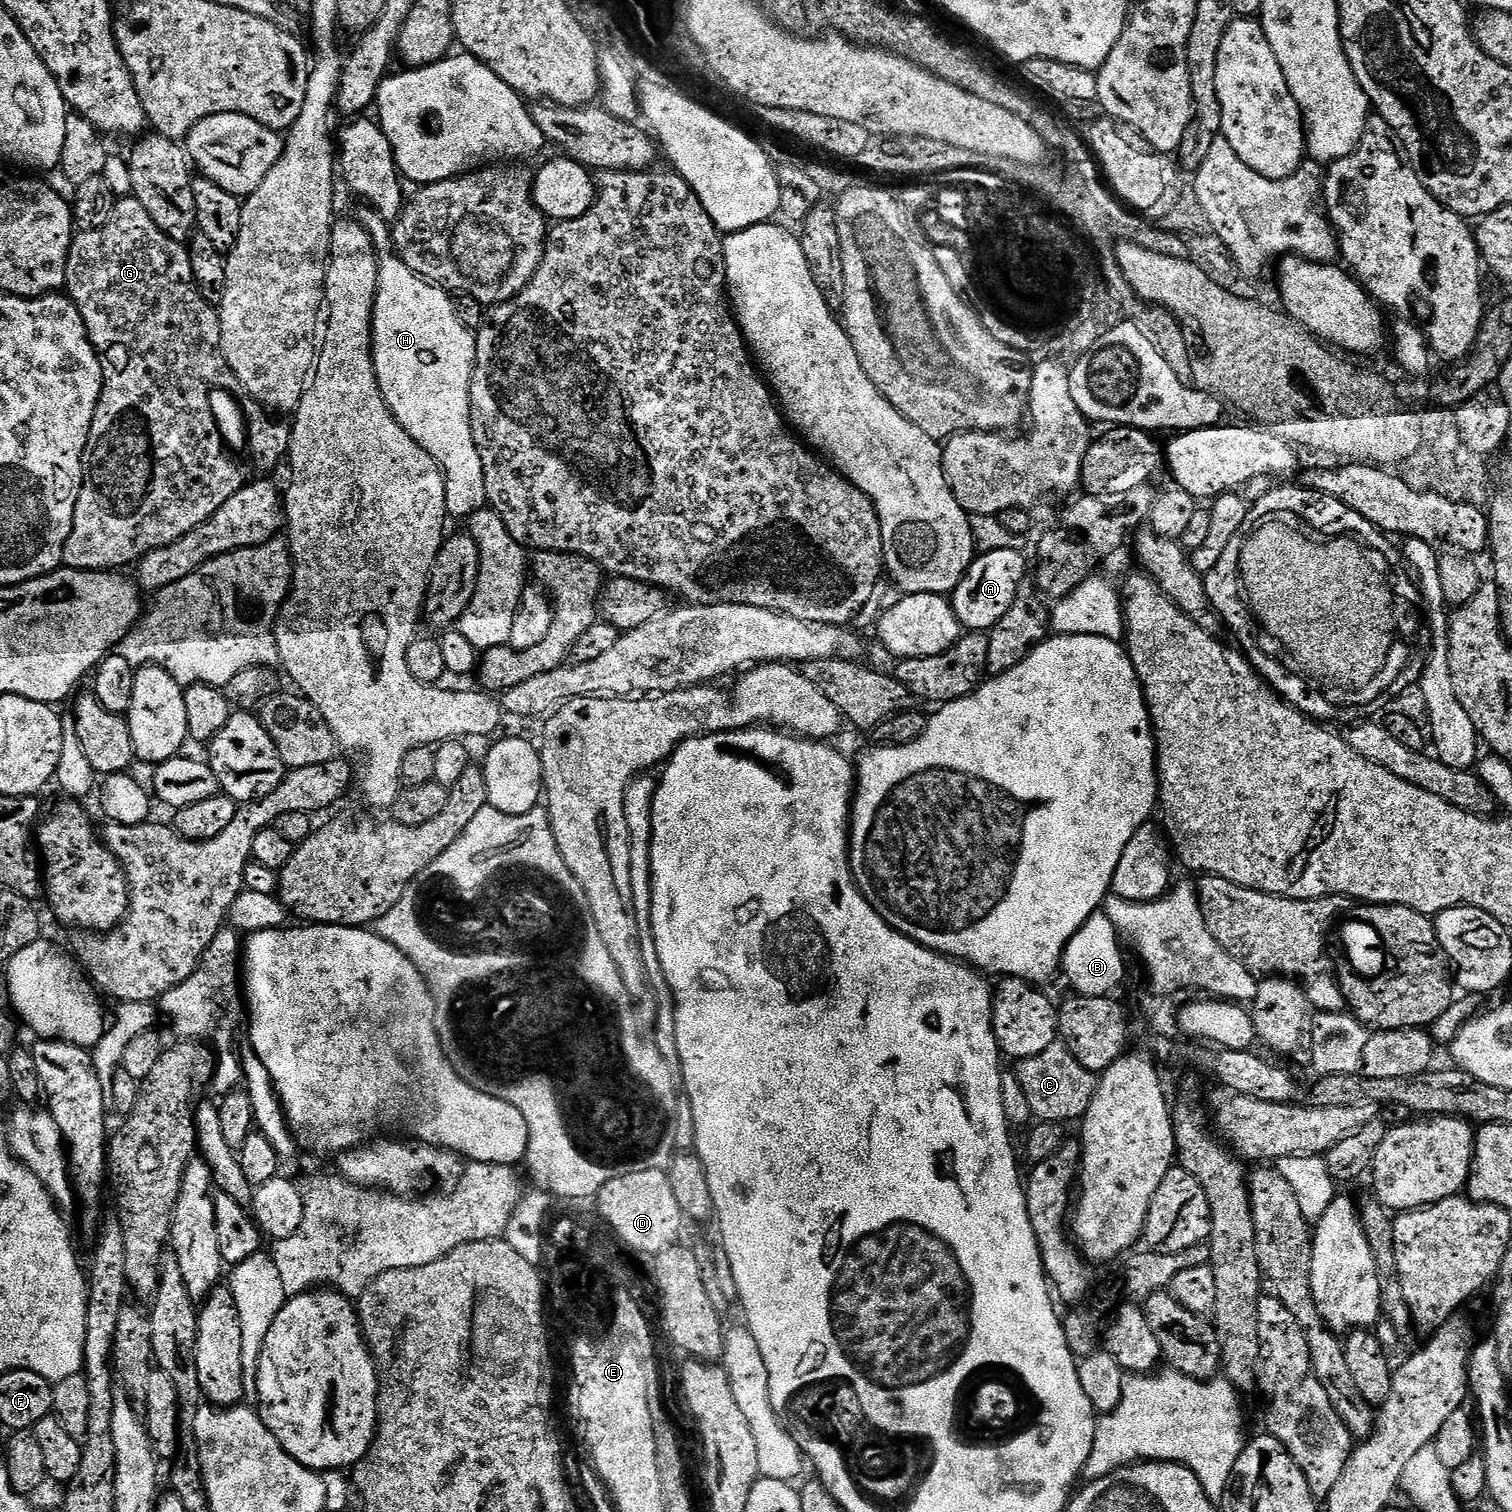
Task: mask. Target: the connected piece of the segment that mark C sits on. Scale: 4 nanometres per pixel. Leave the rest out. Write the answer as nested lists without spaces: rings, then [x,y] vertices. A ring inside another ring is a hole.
[[[1057,1042],[1046,1046],[1042,1054],[1019,1061],[1014,1068],[1022,1091],[1030,1104],[1030,1110],[1037,1121],[1060,1124],[1064,1120],[1079,1121],[1087,1113],[1087,1108],[1094,1100],[1097,1073],[1086,1070],[1078,1058],[1064,1045]]]

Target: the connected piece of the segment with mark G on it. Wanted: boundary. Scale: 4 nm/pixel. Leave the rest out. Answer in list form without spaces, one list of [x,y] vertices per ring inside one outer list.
[[[135,198],[117,199],[110,214],[109,221],[101,229],[89,232],[77,231],[72,237],[66,278],[64,279],[67,295],[78,306],[78,314],[82,314],[82,322],[88,331],[88,337],[96,350],[96,357],[102,366],[104,385],[98,398],[98,406],[94,410],[94,422],[90,426],[90,438],[84,451],[84,481],[78,494],[78,506],[74,506],[74,522],[70,530],[70,538],[66,538],[63,567],[82,570],[83,572],[111,572],[124,570],[124,567],[135,565],[147,552],[158,550],[162,546],[171,546],[196,528],[201,528],[238,490],[246,483],[244,468],[235,464],[228,455],[224,439],[216,425],[214,414],[210,410],[210,398],[213,388],[226,376],[224,353],[220,351],[220,313],[213,305],[202,298],[198,286],[194,282],[194,274],[190,270],[190,258],[187,247],[181,241],[162,234],[158,226],[154,226],[154,218],[146,214],[146,206]]]

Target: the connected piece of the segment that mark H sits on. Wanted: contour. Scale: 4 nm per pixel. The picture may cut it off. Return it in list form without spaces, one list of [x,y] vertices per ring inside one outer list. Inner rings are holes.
[[[373,210],[367,212],[362,216],[362,223],[372,235],[376,254],[380,258],[378,290],[372,315],[372,357],[378,386],[386,406],[402,430],[406,430],[406,434],[410,434],[418,446],[425,448],[440,463],[440,469],[444,471],[449,517],[469,518],[488,504],[486,474],[482,470],[480,446],[474,442],[474,410],[470,406],[470,386],[474,383],[478,340],[472,337],[475,336],[473,329],[462,326],[453,297],[410,270],[410,266],[406,266],[406,262],[396,255],[390,224],[379,213]]]

